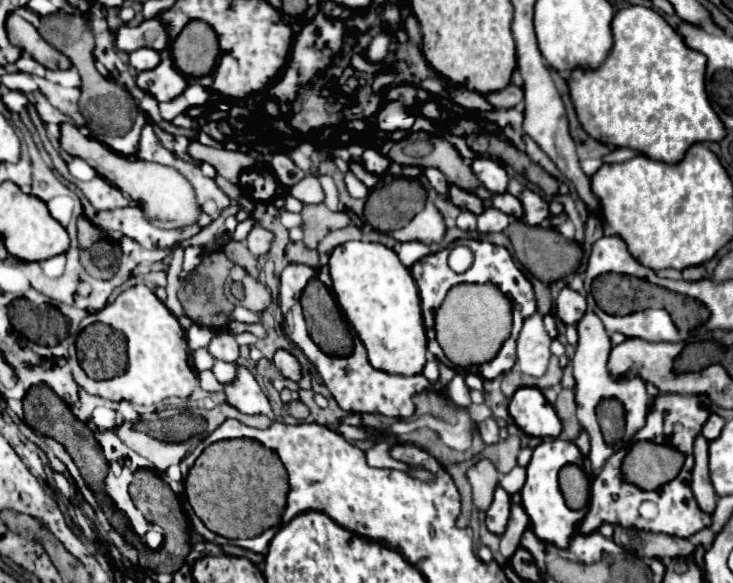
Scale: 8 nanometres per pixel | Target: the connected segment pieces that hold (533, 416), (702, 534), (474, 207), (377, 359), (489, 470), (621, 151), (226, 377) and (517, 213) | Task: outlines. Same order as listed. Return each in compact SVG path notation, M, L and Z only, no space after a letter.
M519 388L509 402L509 414L529 436L559 438L563 430L555 408L545 400L539 388Z
M707 527L703 530L700 530L699 532L691 536L689 539L693 544L695 544L695 546L701 545L706 550L708 550L711 547L715 536L716 534L710 528Z
M455 184L449 186L449 200L451 200L455 206L459 206L459 208L463 208L463 210L469 210L469 212L473 212L473 214L479 214L479 212L483 210L481 198L477 198L475 194L471 194L471 192L463 190L463 188L455 188Z
M349 241L331 252L329 274L333 278L333 292L359 334L371 366L401 376L421 374L427 354L421 304L415 280L399 262L399 256L383 244Z
M479 460L467 472L473 486L473 502L479 510L487 510L493 500L493 492L499 486L499 472L491 460Z
M616 148L603 158L604 163L621 163L637 155L637 152L630 148Z
M215 360L213 374L217 376L217 380L219 380L221 384L225 384L225 382L231 382L231 380L235 378L235 370L237 370L237 364L223 362L223 360Z
M509 192L507 194L495 194L493 196L493 206L499 208L501 212L505 212L505 214L517 218L517 220L523 218L523 204L521 204L521 200L511 196Z

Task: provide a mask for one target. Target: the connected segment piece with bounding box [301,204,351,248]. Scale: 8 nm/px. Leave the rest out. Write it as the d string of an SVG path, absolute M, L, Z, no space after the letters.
M325 204L303 206L301 216L303 216L301 228L305 232L303 242L309 248L317 248L317 244L323 240L323 236L327 236L327 232L339 230L351 224L351 218L347 216L347 212L331 212Z

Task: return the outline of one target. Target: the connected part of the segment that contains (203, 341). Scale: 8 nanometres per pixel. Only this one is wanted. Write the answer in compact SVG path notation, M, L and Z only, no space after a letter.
M195 324L187 330L187 344L191 351L207 347L211 338L213 338L213 332L209 328L203 328L203 326Z

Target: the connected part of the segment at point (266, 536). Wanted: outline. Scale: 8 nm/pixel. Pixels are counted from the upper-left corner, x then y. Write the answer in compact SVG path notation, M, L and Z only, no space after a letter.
M278 526L273 527L257 536L257 538L228 540L227 543L247 548L247 550L253 550L253 552L265 552L278 530Z

